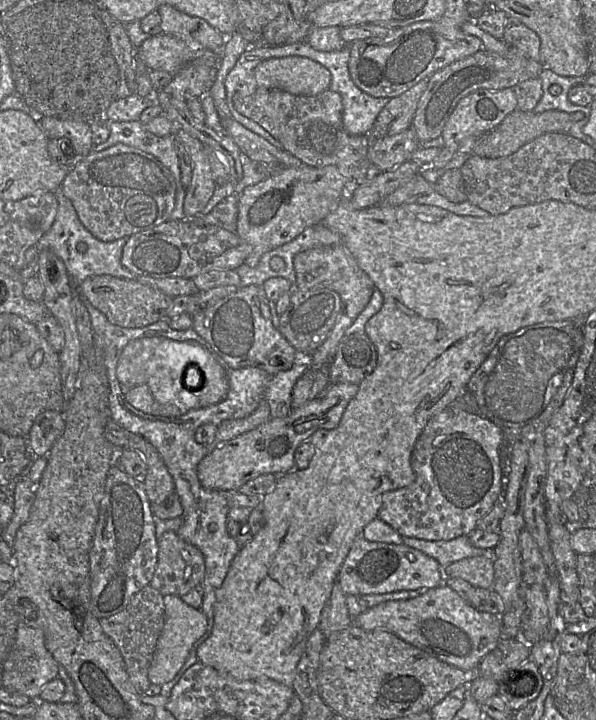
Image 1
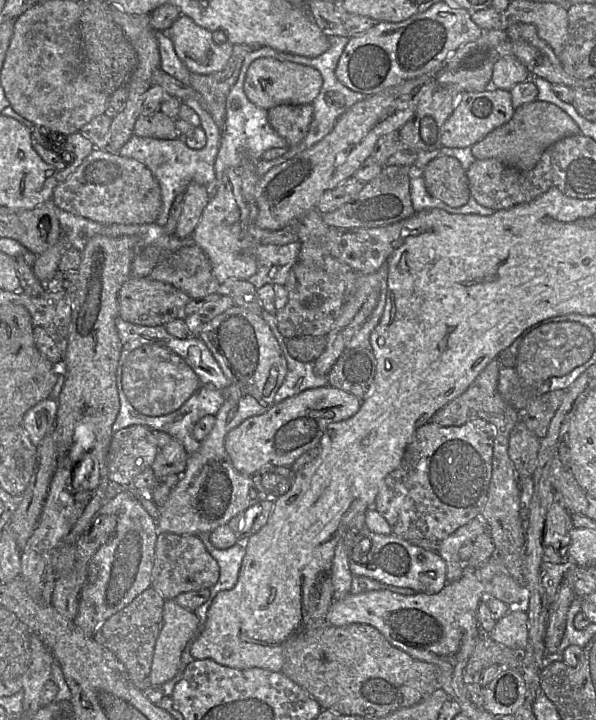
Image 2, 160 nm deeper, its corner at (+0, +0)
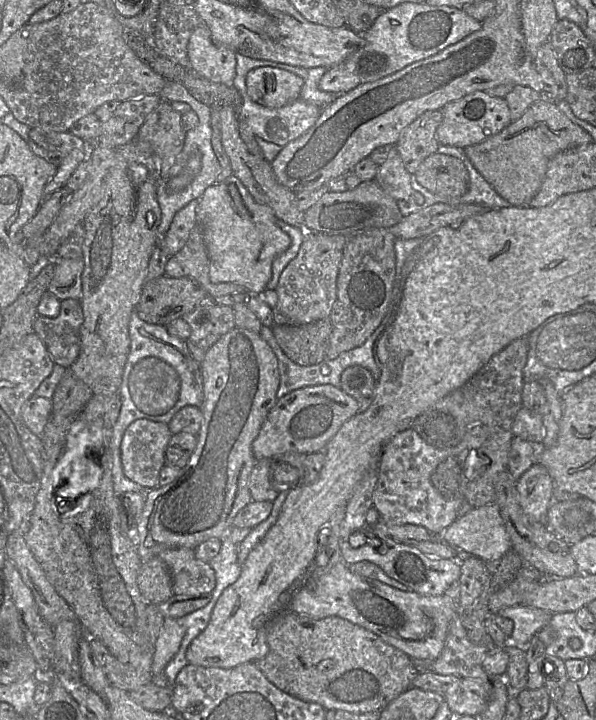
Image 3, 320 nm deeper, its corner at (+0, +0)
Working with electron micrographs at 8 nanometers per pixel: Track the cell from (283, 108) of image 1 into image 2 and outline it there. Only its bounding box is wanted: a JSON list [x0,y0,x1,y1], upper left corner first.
[267,104,313,146]

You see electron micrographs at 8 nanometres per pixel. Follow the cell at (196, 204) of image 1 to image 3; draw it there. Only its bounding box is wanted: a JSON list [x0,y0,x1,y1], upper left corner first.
[160,199,199,258]

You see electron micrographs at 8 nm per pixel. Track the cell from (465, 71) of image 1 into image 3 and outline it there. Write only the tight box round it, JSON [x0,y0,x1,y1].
[396,110,443,174]

